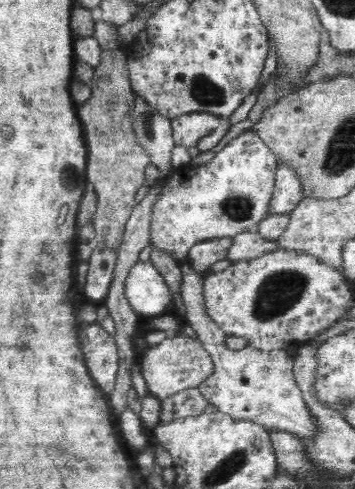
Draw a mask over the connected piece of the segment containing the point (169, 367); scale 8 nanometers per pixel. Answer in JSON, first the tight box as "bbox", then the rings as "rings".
{"bbox":[139,334,215,400],"rings":[[[186,334],[167,336],[154,348],[146,348],[146,352],[139,357],[141,374],[147,384],[149,394],[164,400],[176,392],[186,388],[197,388],[204,380],[212,376],[215,370],[210,353],[204,348],[200,339],[192,339]]]}

